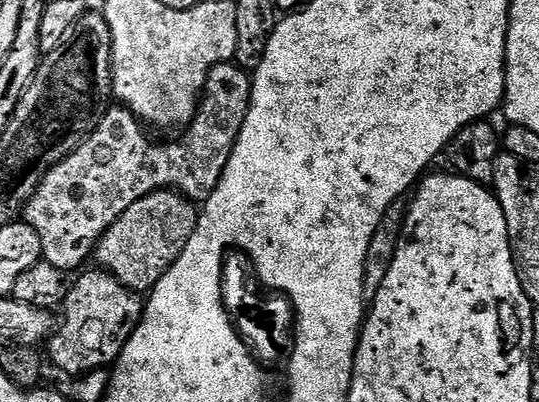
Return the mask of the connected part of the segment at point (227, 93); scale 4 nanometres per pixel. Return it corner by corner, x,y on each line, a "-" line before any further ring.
238,63
218,64
209,74
207,85
199,101
199,110
186,129
187,137
176,144
154,144
146,136
144,125
139,117
122,106
112,107
103,115
103,121
95,127
93,134
84,140
73,154
69,154
60,164
53,166
33,194
25,209
25,223
33,226
41,238
43,259
61,270
74,273
75,268
82,269
86,260
92,259
99,239
141,198
151,192
171,189
183,193
192,202
202,202
213,194
225,174
225,166
235,149
241,126
245,126
247,112
251,109
252,77

